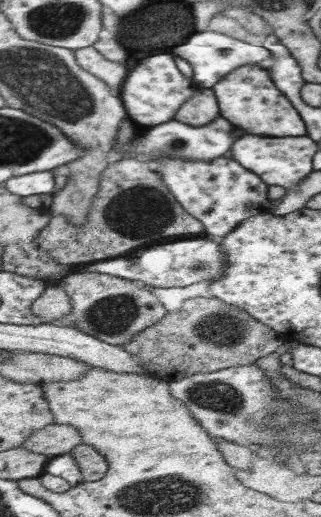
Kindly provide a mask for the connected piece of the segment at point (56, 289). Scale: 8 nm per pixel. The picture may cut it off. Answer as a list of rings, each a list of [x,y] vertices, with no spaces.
[[[48,286],[42,296],[34,302],[32,310],[44,322],[51,323],[71,314],[72,298],[63,286]]]

